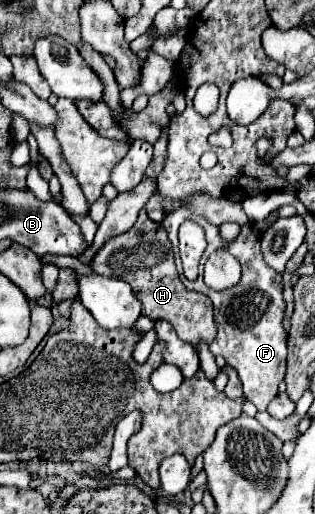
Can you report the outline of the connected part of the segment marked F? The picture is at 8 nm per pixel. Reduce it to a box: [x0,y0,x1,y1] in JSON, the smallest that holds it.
[162,207,286,411]

